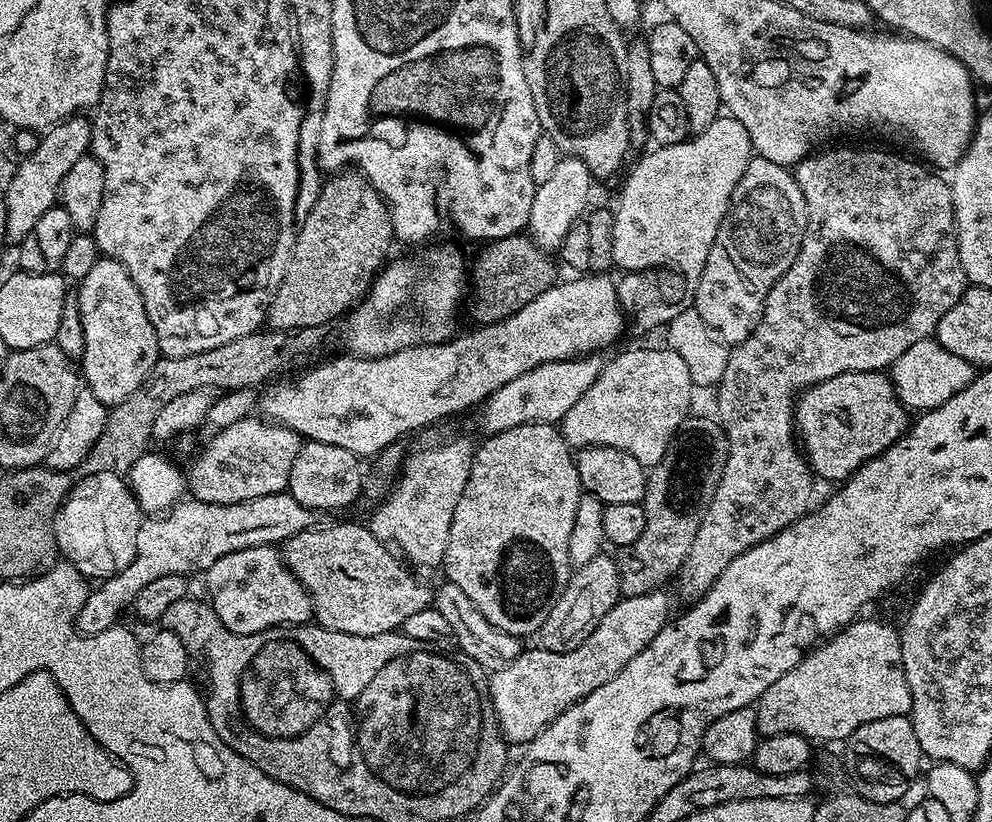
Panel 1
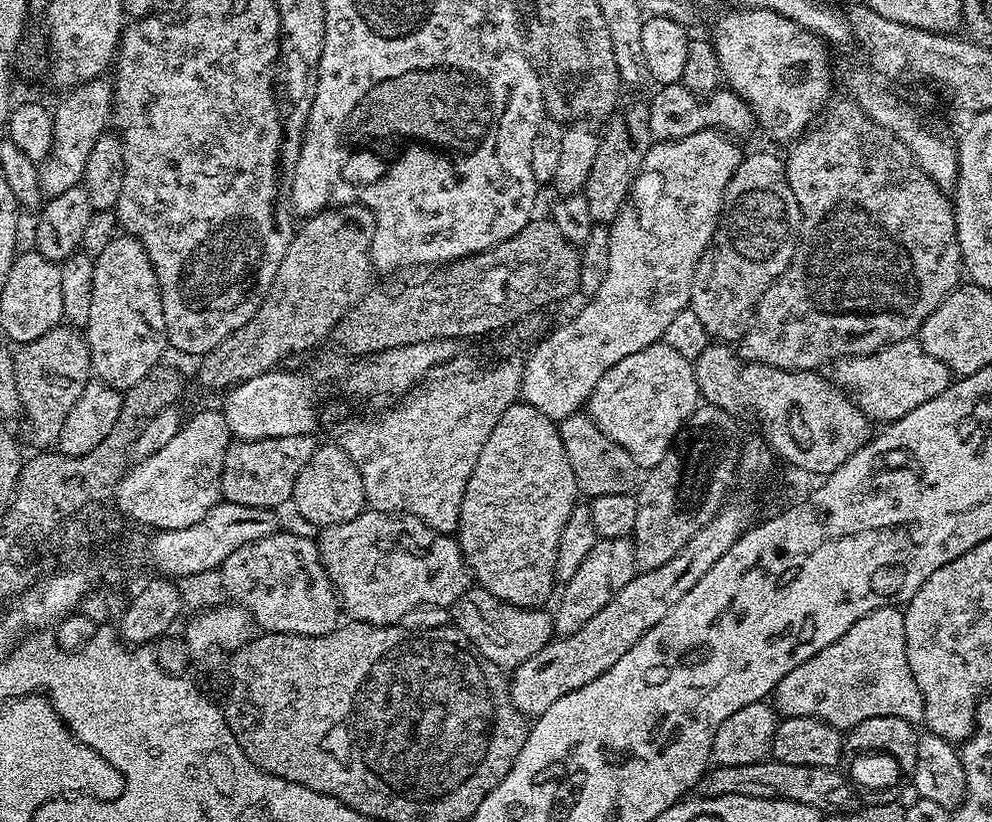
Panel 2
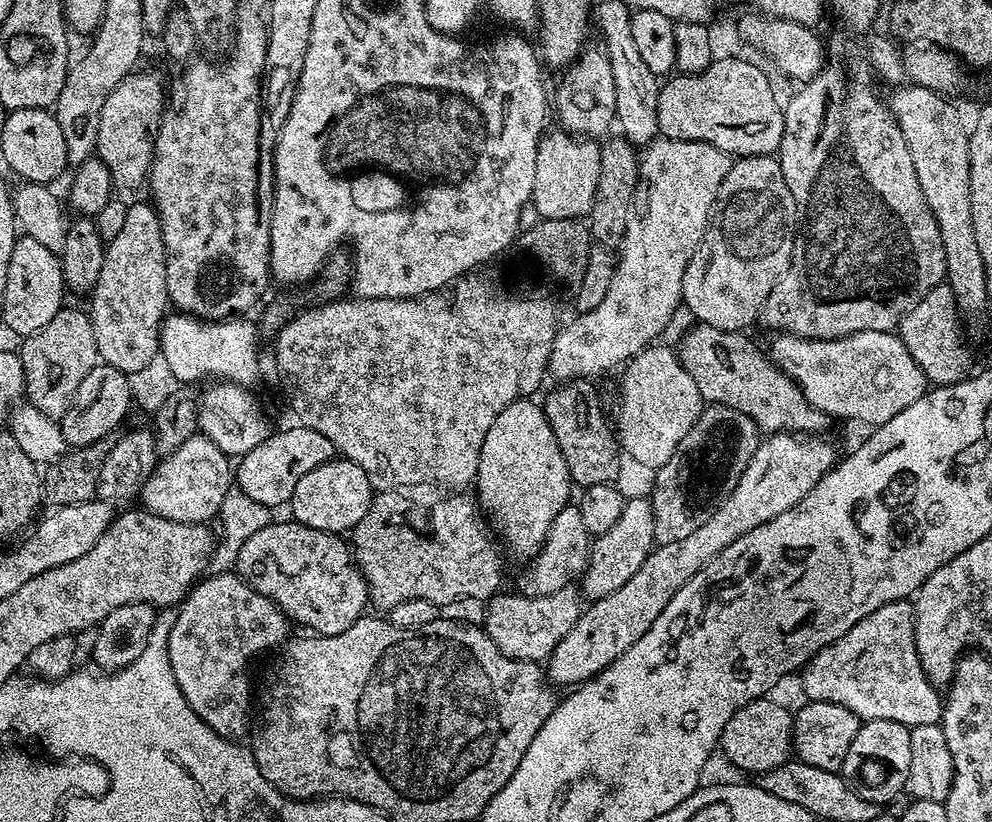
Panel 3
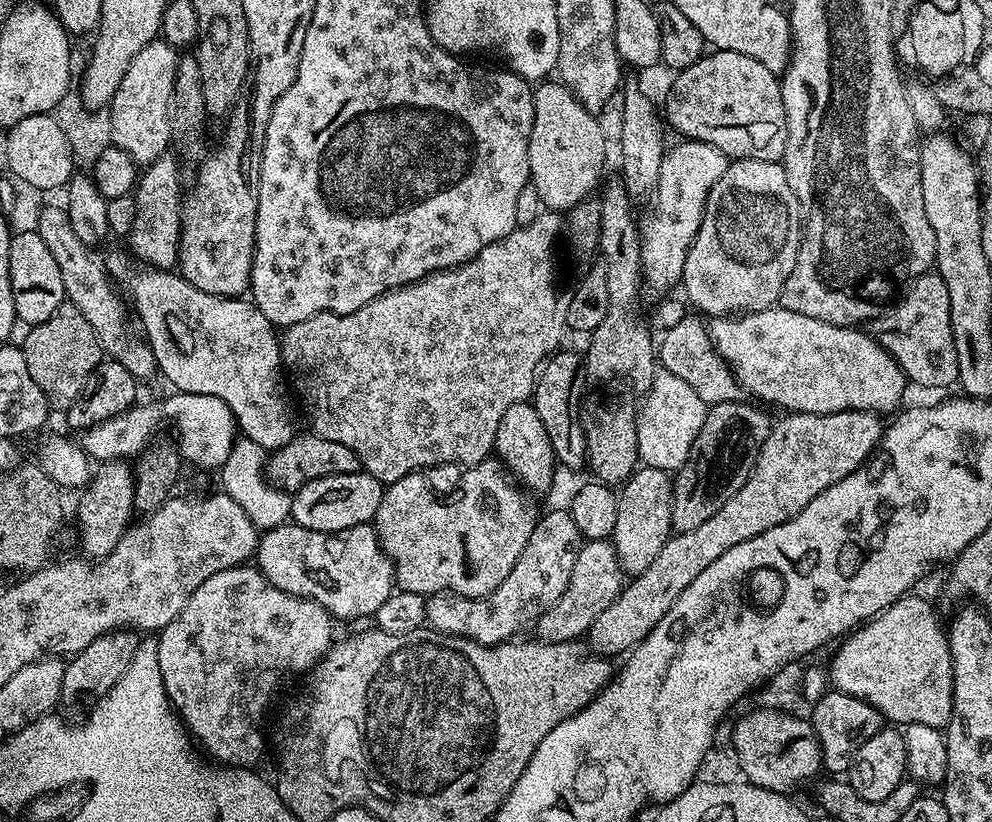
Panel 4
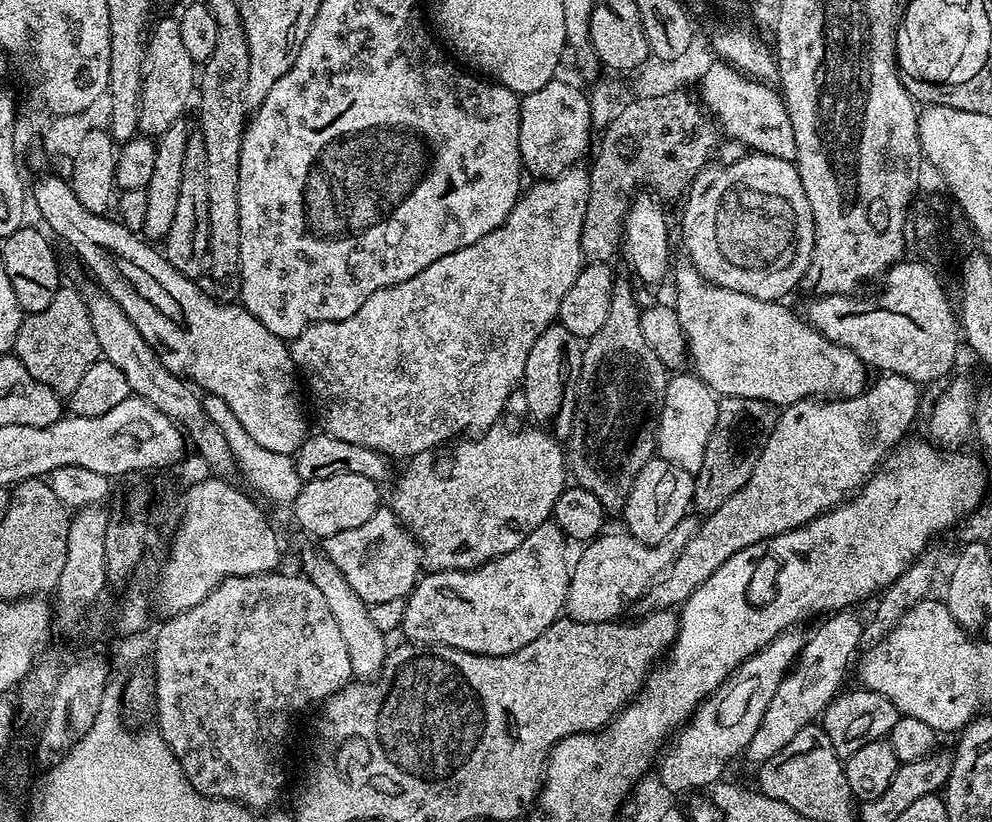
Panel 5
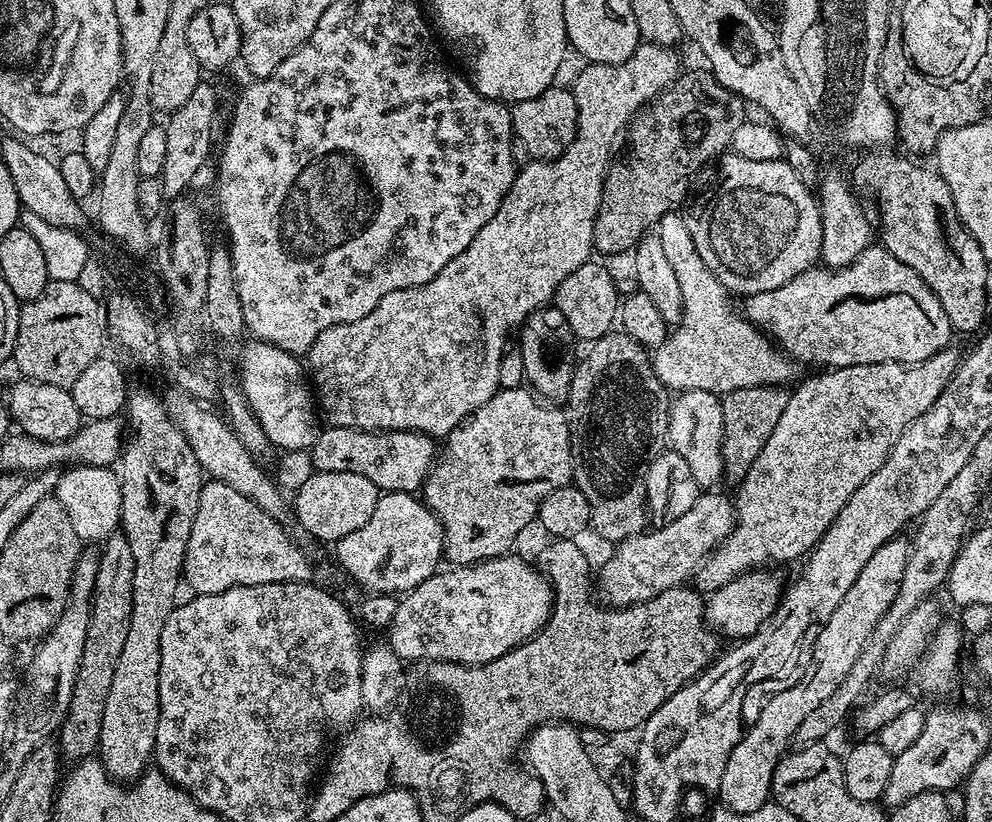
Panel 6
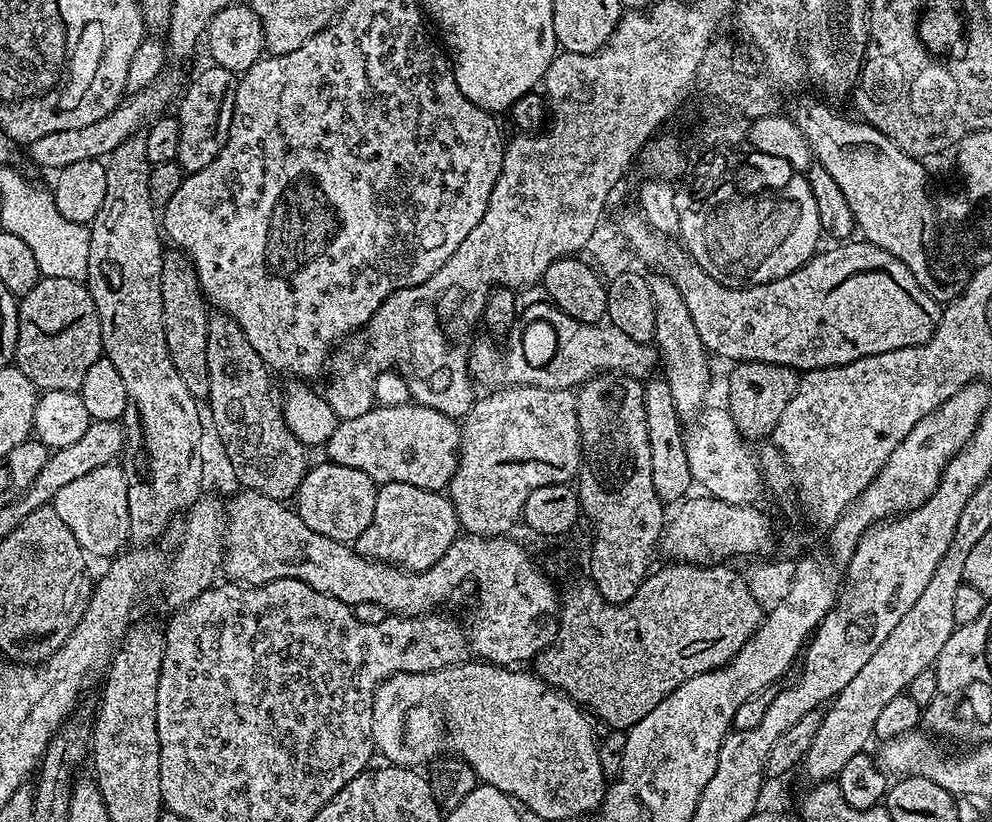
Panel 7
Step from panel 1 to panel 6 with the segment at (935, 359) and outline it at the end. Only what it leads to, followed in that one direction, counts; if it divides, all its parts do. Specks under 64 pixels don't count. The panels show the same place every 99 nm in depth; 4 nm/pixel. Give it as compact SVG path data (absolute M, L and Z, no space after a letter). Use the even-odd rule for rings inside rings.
M679 211L667 212L660 223L655 225L654 234L658 242L662 242L662 255L670 261L678 287L682 290L682 318L650 356L654 374L664 383L664 387L676 394L690 390L723 394L763 384L787 385L787 380L795 374L797 365L759 328L745 320L737 305L736 308L732 305L733 297L728 289L722 282L718 282L718 278L708 269L706 262L702 262L698 246L694 246L694 238L686 226L683 215Z

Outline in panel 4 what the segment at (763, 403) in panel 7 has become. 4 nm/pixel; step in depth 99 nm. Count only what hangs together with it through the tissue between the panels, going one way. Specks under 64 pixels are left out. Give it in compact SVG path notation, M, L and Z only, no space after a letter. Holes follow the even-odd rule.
M739 399L711 405L702 430L698 430L698 438L694 438L692 455L681 468L676 469L672 481L672 527L676 532L698 530L702 522L714 518L714 514L718 514L718 510L726 506L726 501L734 498L738 490L742 490L746 478L752 473L752 467L755 466L758 454L768 437L770 419L768 420L762 409L755 408L760 406L744 403L743 399Z

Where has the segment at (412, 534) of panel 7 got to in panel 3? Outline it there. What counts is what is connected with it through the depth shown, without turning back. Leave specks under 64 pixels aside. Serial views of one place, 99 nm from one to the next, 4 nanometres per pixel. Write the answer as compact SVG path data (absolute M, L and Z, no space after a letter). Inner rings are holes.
M291 518L277 519L255 531L243 543L238 551L236 575L241 576L258 594L270 598L287 614L289 621L305 624L305 629L318 636L342 634L342 630L350 630L354 622L365 615L369 607L368 584L360 567L356 565L354 553L349 541L343 535L334 532L314 530L305 524L298 524Z

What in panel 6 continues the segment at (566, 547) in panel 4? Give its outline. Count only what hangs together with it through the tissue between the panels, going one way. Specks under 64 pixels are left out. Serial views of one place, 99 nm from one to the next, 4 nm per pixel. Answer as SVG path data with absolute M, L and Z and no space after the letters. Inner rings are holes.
M505 554L496 556L493 560L481 560L478 564L466 564L463 566L449 567L449 572L437 570L426 582L422 582L417 588L412 589L399 601L397 612L393 616L391 624L386 629L386 643L394 650L394 654L399 656L404 662L419 662L421 660L441 660L442 662L454 662L455 664L485 664L494 662L494 658L502 658L510 650L514 650L519 644L525 644L531 636L543 628L552 613L552 588L548 584L547 578L537 570L535 563L523 560L520 556Z

